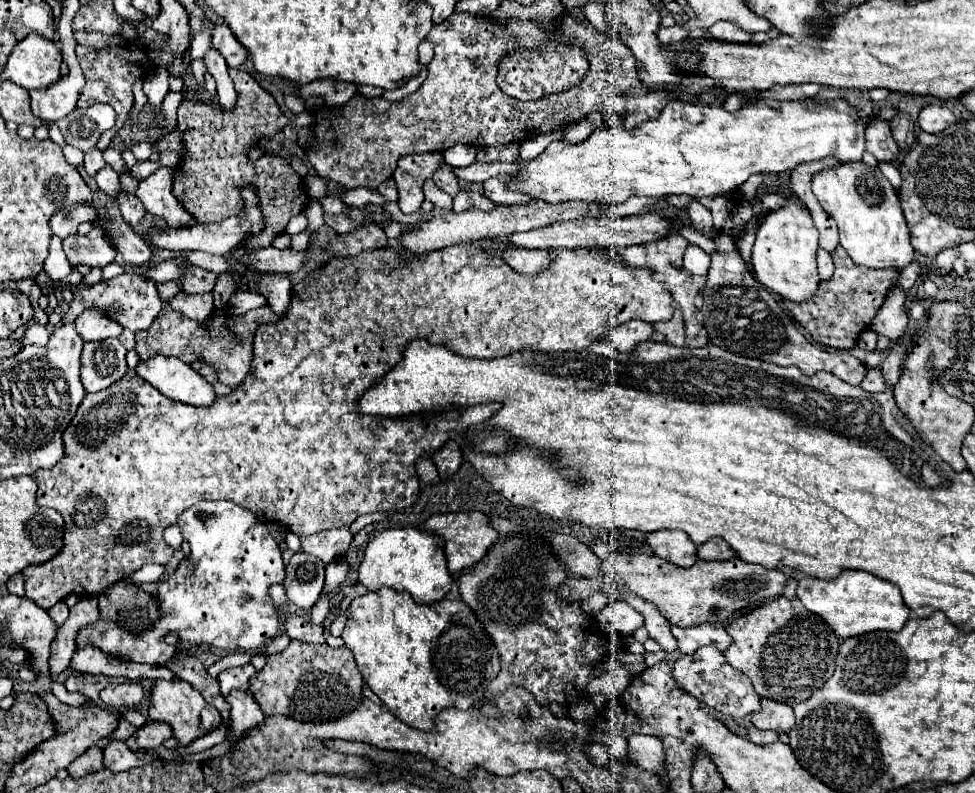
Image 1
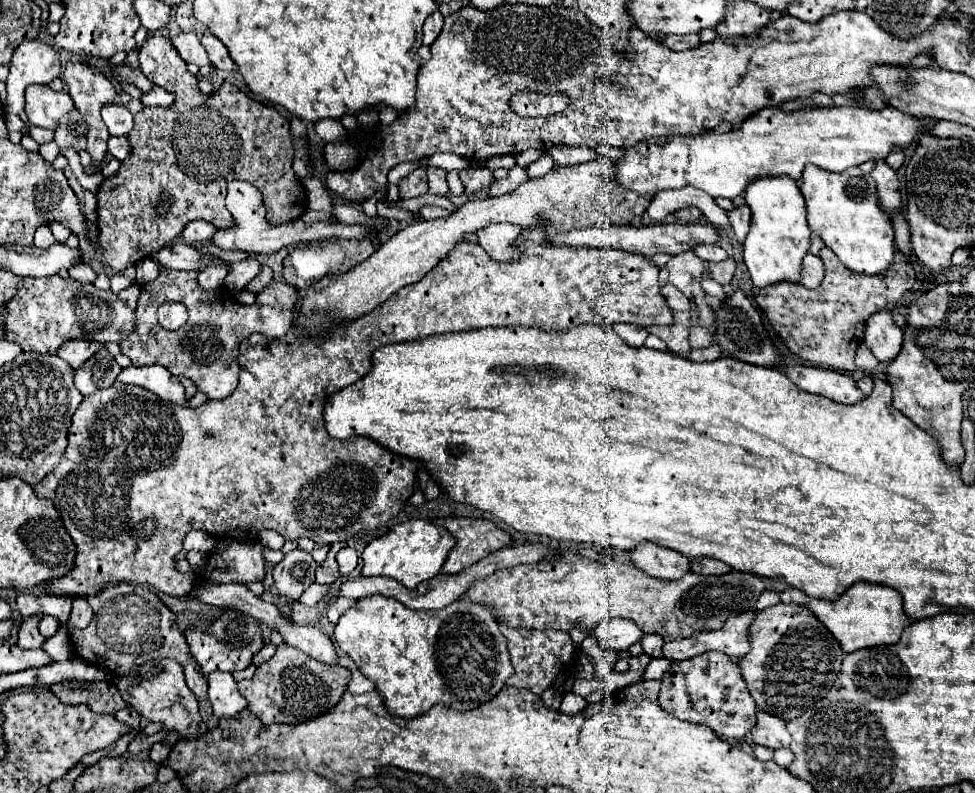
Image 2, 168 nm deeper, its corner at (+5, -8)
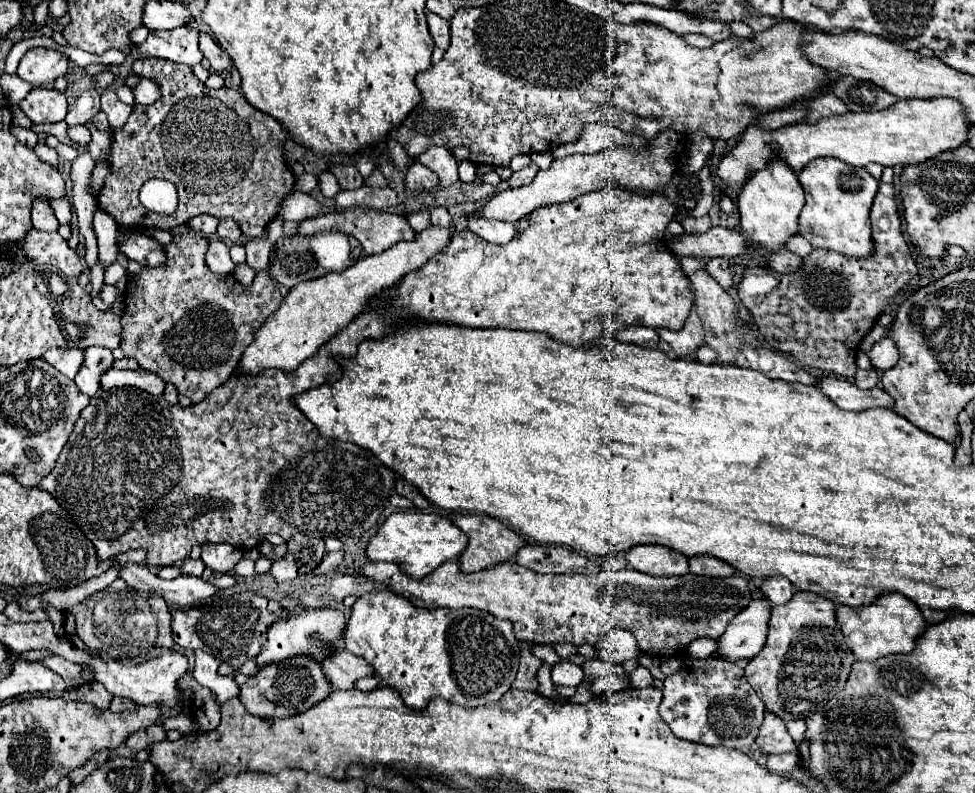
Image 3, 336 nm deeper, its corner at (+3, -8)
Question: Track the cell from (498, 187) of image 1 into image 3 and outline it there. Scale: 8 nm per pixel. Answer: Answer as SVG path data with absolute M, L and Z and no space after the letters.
M531 163L529 167L523 167L523 169L515 171L515 173L507 179L507 183L509 183L509 187L521 187L521 185L527 185L527 183L531 183L531 179L537 175L537 171L539 171L539 167L537 167L535 163Z

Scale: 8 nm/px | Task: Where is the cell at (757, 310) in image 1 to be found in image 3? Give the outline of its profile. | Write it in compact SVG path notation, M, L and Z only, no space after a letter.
M835 375L817 377L815 383L823 395L827 395L839 409L847 411L865 411L873 407L893 407L893 399L879 387L863 391L855 383L837 379Z

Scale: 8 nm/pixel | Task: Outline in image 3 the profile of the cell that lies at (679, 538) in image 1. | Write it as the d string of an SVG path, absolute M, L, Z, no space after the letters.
M637 545L625 553L635 571L653 577L675 577L689 573L689 559L679 551L657 545Z

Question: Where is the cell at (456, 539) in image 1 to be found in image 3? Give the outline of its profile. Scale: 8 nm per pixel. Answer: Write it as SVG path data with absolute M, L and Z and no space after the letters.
M451 513L449 519L469 537L469 545L459 557L459 565L461 565L463 573L475 573L475 571L481 571L481 569L489 569L497 563L509 561L525 545L521 535L517 535L515 531L511 531L507 525L503 525L501 521L497 521L493 517L475 515L475 513Z

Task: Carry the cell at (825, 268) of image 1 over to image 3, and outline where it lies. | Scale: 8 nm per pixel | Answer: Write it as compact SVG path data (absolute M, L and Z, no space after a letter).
M781 249L779 253L773 253L773 257L769 261L771 261L769 267L773 271L777 271L777 273L795 273L801 267L801 257L791 253L791 251L787 251L787 249L785 251Z

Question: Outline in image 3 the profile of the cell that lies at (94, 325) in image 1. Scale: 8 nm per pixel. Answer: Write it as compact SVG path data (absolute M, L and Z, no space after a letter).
M49 349L43 357L69 379L77 375L77 371L81 369L81 361L85 359L83 351L73 351L73 349Z

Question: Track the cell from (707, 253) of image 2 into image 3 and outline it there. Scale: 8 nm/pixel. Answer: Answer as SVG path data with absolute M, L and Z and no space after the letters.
M721 257L707 259L705 269L709 271L709 275L711 275L723 289L729 289L729 287L731 287L733 275L731 275L731 267L729 267L729 261L727 261L727 259L721 259Z

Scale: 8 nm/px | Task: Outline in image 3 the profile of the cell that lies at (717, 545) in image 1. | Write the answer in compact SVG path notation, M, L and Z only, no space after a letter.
M695 555L689 559L689 571L695 575L707 575L707 577L729 577L735 575L735 569L729 567L729 563L723 563L721 559L713 555Z

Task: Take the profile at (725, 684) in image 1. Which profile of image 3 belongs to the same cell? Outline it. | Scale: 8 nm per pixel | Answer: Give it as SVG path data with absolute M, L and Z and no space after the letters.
M721 657L687 661L689 663L683 665L677 673L665 677L663 701L659 705L661 719L679 739L747 751L757 739L765 705L753 687L749 687L743 669Z

